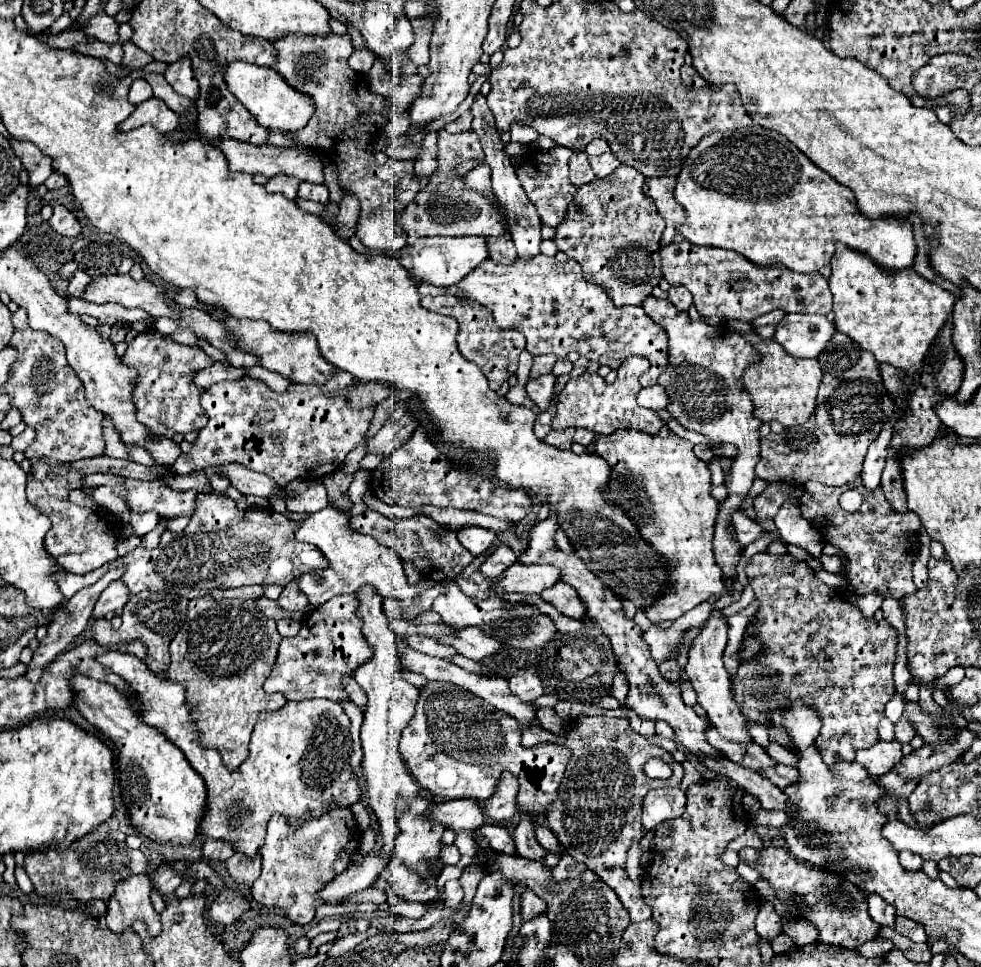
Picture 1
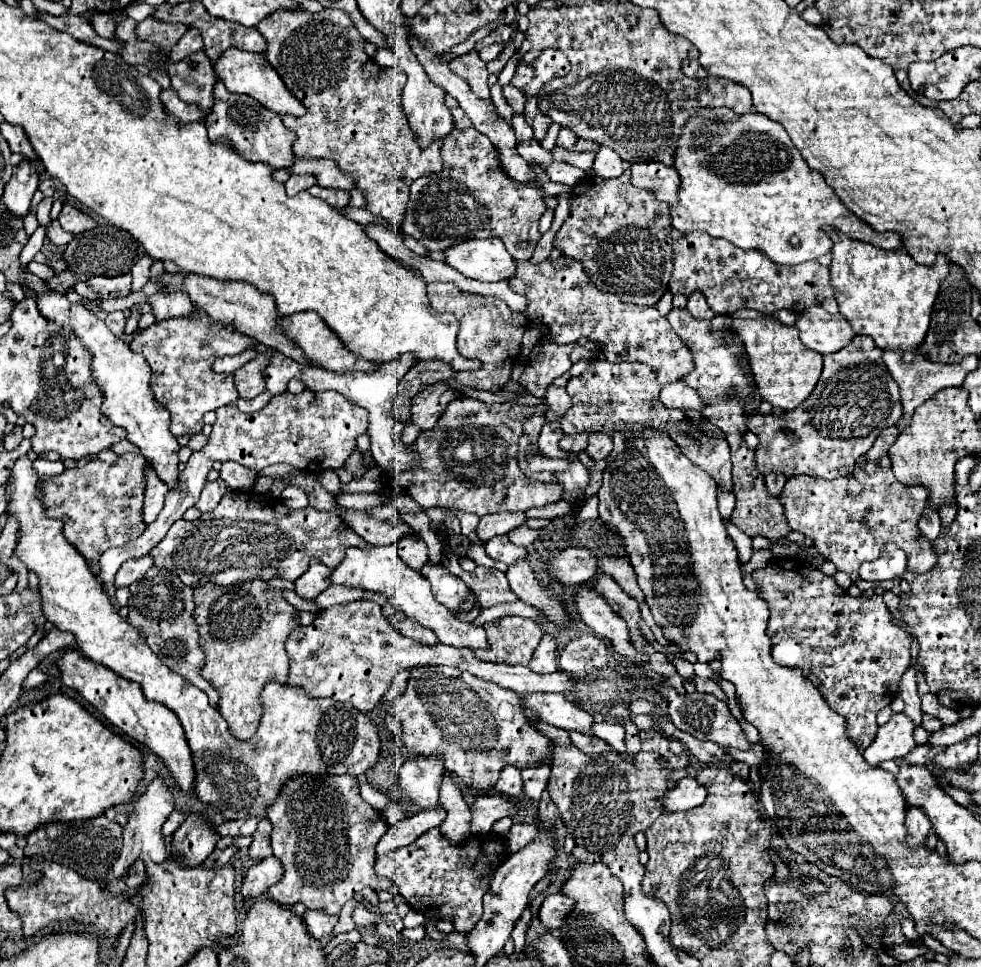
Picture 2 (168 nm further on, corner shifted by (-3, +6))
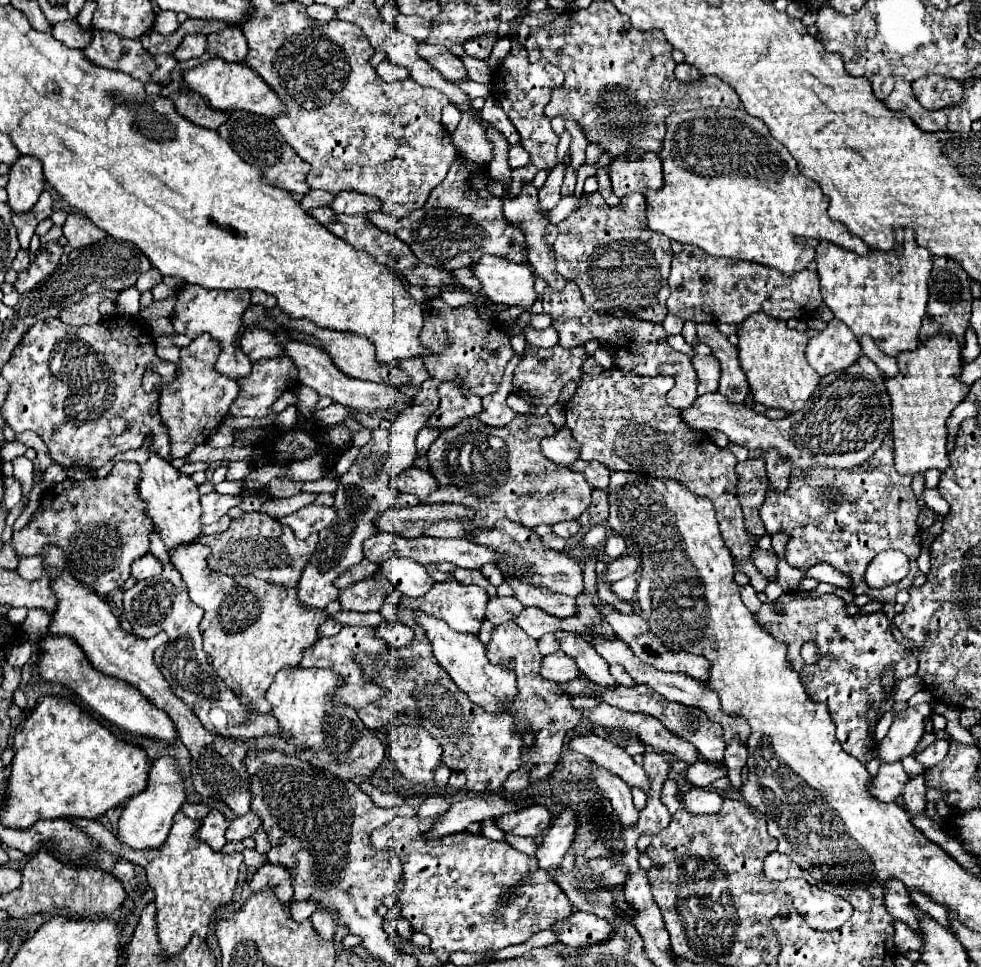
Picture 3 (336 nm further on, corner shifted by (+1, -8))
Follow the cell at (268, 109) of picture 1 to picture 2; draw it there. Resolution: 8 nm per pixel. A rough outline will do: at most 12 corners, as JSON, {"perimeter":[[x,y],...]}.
{"perimeter":[[229,49],[215,73],[277,115],[305,115],[259,53]]}

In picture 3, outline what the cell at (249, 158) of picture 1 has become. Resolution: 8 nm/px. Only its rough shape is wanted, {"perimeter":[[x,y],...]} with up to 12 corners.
{"perimeter":[[337,193],[331,209],[345,215],[381,211],[381,201],[371,195]]}

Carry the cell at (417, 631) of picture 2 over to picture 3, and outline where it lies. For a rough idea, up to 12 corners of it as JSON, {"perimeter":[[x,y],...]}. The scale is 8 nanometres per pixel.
{"perimeter":[[381,621],[377,635],[389,647],[407,647],[413,629],[401,621]]}

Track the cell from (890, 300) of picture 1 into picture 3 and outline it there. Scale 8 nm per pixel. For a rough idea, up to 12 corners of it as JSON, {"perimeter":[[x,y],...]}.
{"perimeter":[[813,241],[827,307],[891,357],[913,351],[931,253]]}

